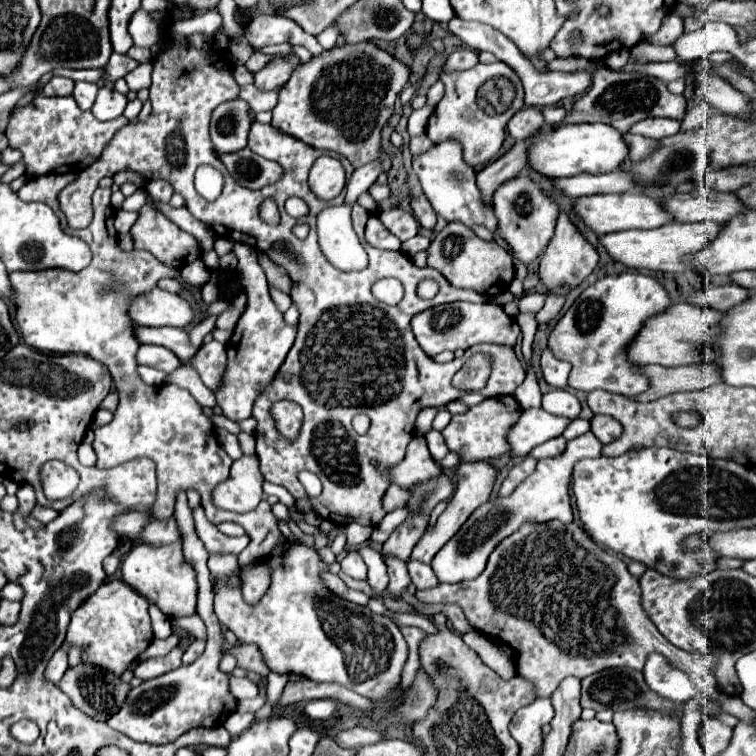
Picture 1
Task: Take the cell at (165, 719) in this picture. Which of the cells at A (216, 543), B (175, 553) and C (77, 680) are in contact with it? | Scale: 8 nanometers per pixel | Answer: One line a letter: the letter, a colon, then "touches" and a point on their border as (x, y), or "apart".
A: touches (197, 535)
B: touches (195, 575)
C: touches (120, 705)

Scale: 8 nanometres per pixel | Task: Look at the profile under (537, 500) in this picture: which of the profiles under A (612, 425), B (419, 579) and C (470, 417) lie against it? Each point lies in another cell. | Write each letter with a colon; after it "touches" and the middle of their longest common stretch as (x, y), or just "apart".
A: touches (596, 437)
B: touches (434, 573)
C: apart

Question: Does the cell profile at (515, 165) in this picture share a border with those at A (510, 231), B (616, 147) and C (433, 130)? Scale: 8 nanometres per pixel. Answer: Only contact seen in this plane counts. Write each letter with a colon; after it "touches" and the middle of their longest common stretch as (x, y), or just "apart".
A: touches (498, 187)
B: touches (527, 153)
C: touches (488, 162)

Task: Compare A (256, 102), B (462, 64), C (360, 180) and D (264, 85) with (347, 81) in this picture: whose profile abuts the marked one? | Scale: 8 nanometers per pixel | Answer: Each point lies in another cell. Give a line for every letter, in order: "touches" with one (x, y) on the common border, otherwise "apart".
A: touches (277, 100)
B: apart
C: touches (371, 162)
D: touches (289, 76)

